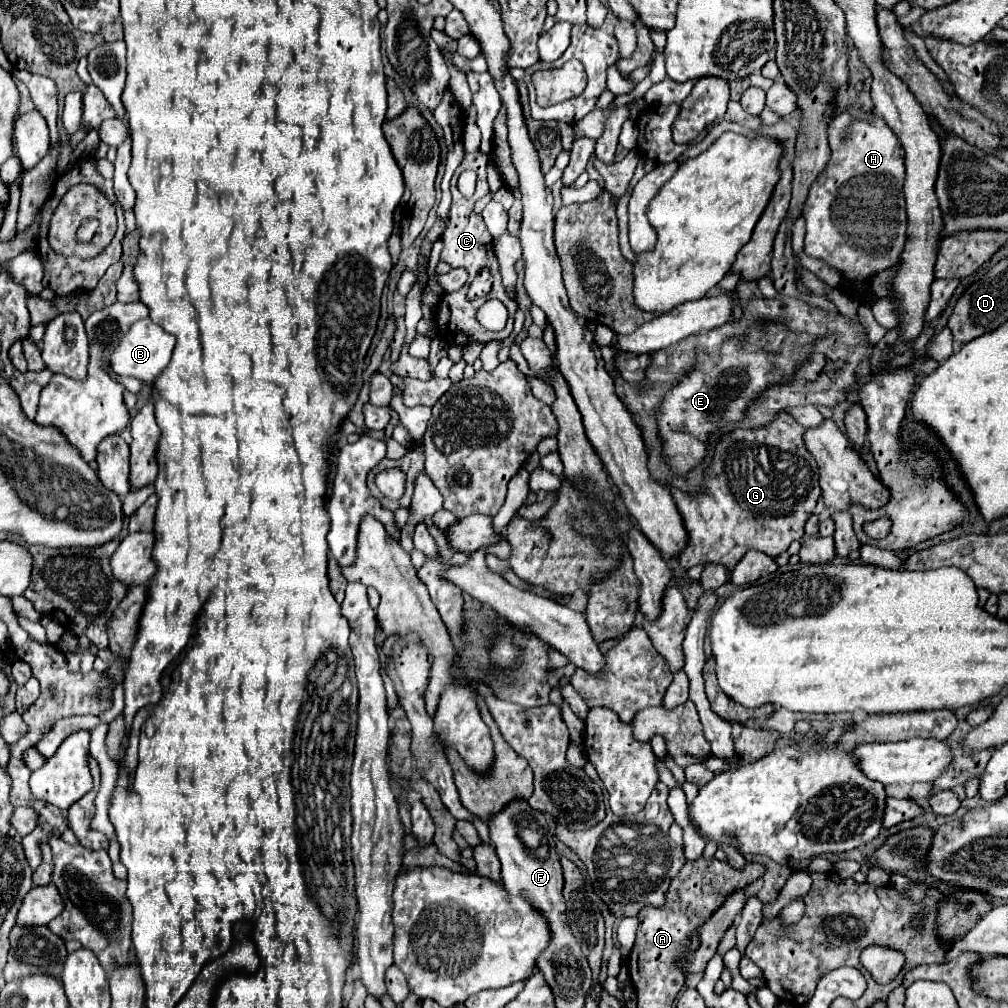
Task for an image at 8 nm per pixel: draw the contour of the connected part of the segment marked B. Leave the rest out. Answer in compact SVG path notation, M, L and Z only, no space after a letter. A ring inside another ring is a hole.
M152 319L136 321L130 327L130 331L116 345L116 349L112 353L112 369L118 375L136 377L136 379L152 385L156 381L156 377L168 367L174 345L176 345L176 339L172 335L164 333L164 329L160 329L160 325L156 325L156 323L152 323Z

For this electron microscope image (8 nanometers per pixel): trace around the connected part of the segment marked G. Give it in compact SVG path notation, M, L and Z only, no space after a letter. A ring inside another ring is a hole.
M778 413L760 429L736 429L714 445L714 457L702 481L708 493L692 495L670 485L688 533L688 545L678 557L684 571L706 561L722 563L732 571L746 551L756 549L776 557L804 535L804 523L816 507L820 485L818 465L806 451L802 433L804 427L788 413Z

